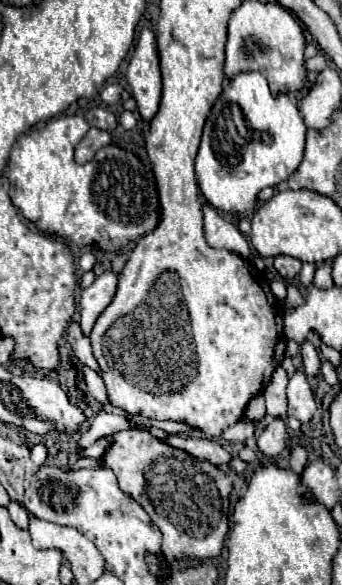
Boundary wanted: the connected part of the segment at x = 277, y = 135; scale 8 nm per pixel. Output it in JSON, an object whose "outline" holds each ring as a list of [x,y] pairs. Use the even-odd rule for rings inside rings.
{"outline":[[[240,72],[236,74],[232,80],[226,80],[224,84],[224,90],[222,94],[218,96],[218,100],[214,102],[208,118],[206,118],[206,124],[204,124],[204,134],[202,134],[202,142],[200,142],[200,150],[198,150],[198,156],[196,156],[196,178],[198,178],[198,186],[204,194],[204,198],[218,210],[224,210],[224,212],[238,212],[238,214],[246,214],[250,216],[254,212],[254,206],[256,206],[256,194],[266,188],[266,186],[274,186],[274,184],[280,184],[284,182],[298,166],[300,166],[300,160],[304,156],[304,140],[306,140],[306,124],[298,112],[298,106],[294,102],[294,98],[290,94],[284,94],[280,92],[278,96],[274,96],[270,92],[270,86],[268,86],[268,80],[262,72]]]}

